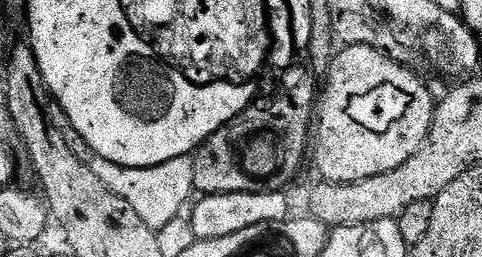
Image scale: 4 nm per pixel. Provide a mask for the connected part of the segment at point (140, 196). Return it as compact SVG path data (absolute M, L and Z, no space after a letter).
M188 154L170 159L169 162L152 168L124 168L120 164L110 163L108 159L93 156L89 162L91 170L110 191L129 203L142 221L152 230L158 232L172 219L181 216L182 207L188 197L193 196L195 158Z

